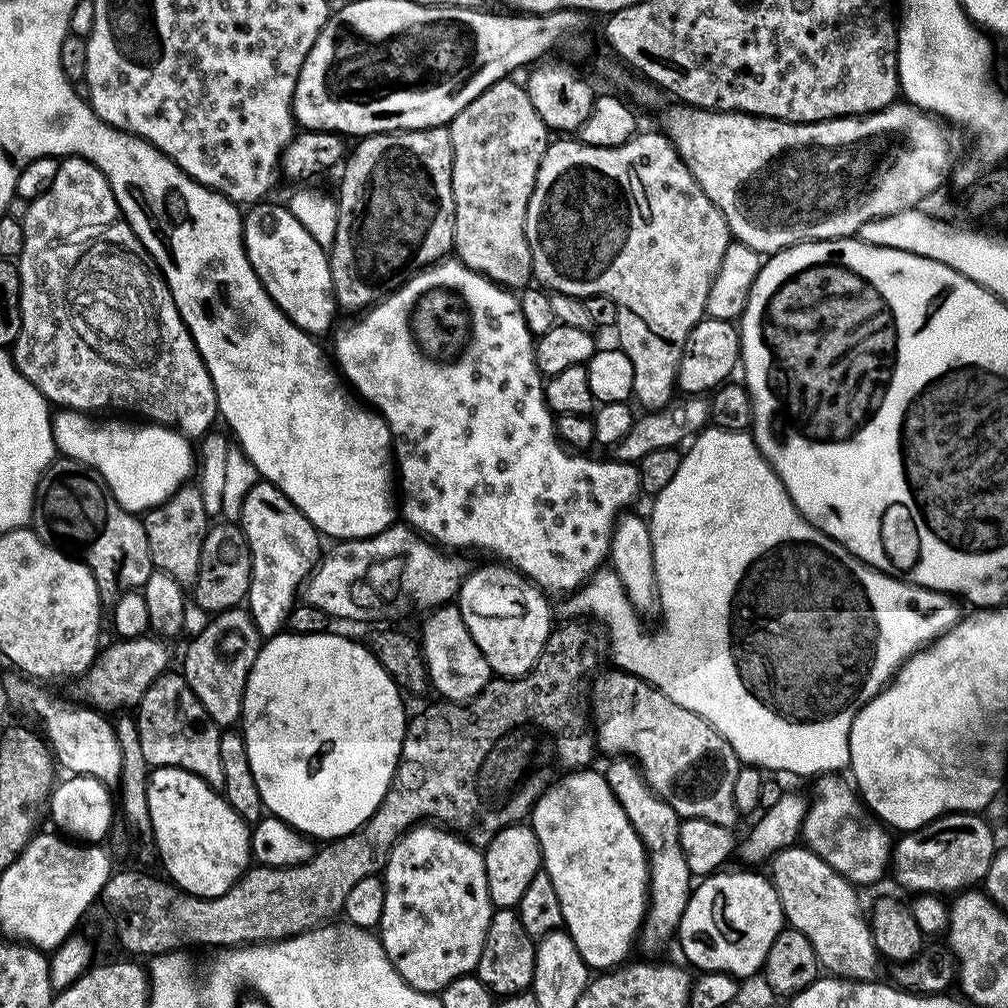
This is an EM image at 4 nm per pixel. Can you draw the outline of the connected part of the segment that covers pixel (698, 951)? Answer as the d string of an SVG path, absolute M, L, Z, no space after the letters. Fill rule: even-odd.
M717 870L701 879L692 889L688 905L680 919L678 940L687 963L700 972L729 972L731 976L745 978L761 971L766 962L766 954L770 954L770 946L774 938L786 927L782 902L776 893L771 879L767 875L759 876L759 871L728 872Z

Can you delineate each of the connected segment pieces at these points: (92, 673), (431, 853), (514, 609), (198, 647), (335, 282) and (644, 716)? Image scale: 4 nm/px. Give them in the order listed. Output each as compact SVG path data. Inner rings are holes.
M145 634L136 640L120 638L115 642L117 644L110 645L108 649L105 647L97 655L96 661L78 680L81 694L88 699L85 701L104 714L112 714L115 708L135 709L142 694L146 694L146 690L154 681L170 668L168 648L164 645L167 643L163 639Z
M421 822L415 828L408 829L388 851L382 864L382 879L384 905L378 935L384 953L400 977L414 986L414 990L440 994L448 983L469 975L480 960L494 911L488 893L483 851L475 843L443 826Z
M500 562L491 563L461 579L458 607L462 622L493 673L524 676L535 669L541 654L548 648L548 637L554 627L549 597L515 568Z
M244 606L217 612L209 620L212 621L189 642L184 652L183 678L208 712L243 709L246 682L260 653L262 637L252 621L252 613Z
M447 127L430 128L430 129L414 129L412 131L374 133L372 136L365 136L355 141L356 149L351 149L350 155L343 161L342 169L344 173L340 176L340 196L338 195L338 207L336 210L336 233L334 234L334 242L330 245L328 252L328 265L330 266L330 274L332 275L332 286L336 293L336 298L341 309L344 308L360 308L359 310L367 310L376 303L377 300L383 300L389 292L393 292L395 288L399 288L409 276L415 276L421 268L427 268L431 265L440 263L453 251L452 239L454 238L454 190L452 189L452 139L448 133Z
M611 670L612 672L601 671L595 677L596 689L590 692L590 716L594 721L594 739L596 747L601 753L605 752L608 758L631 758L638 765L644 774L644 780L649 788L656 793L660 799L665 800L681 818L690 820L709 820L718 826L726 829L733 827L732 823L738 819L736 803L734 802L734 778L738 778L738 770L742 767L742 761L736 757L736 751L730 746L730 742L726 742L726 738L722 738L722 734L718 734L718 730L714 730L714 726L710 726L698 714L694 714L690 710L686 710L686 706L678 706L678 702L670 702L670 698L666 698L666 694L662 694L652 684L647 684L642 678L632 675L631 672L623 670Z

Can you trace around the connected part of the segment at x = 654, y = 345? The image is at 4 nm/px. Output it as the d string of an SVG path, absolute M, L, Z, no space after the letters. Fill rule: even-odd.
M636 308L621 309L616 323L617 330L618 346L629 358L634 372L633 397L645 407L644 409L659 411L671 401L669 398L672 394L672 384L674 388L678 376L677 368L688 336L672 336L672 332L664 336L664 332L656 332L656 328L652 328L652 316L648 316L648 312L636 312ZM650 380L662 381L650 385Z

